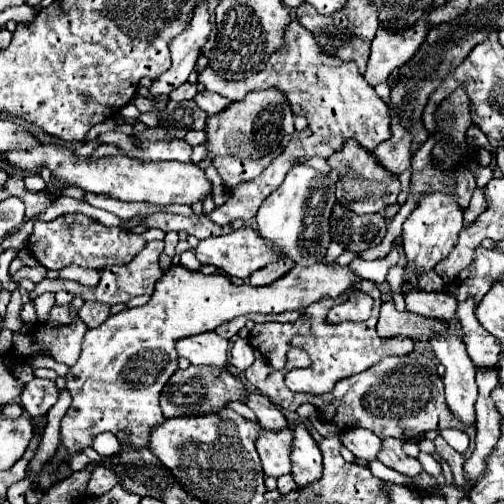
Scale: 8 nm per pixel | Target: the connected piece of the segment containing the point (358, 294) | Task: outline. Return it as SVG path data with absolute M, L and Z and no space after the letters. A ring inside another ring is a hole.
M355 291L347 301L335 305L329 311L329 321L331 323L365 321L371 317L371 309L373 309L373 299L363 291Z

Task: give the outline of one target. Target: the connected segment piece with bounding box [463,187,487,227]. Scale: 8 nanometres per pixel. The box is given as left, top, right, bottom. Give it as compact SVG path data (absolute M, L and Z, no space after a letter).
M477 187L473 191L473 197L471 197L471 205L465 209L463 213L463 225L471 225L483 211L487 209L487 201L485 201L485 191L481 187Z

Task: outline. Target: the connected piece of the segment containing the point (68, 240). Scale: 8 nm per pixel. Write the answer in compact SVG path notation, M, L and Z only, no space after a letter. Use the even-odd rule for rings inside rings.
M66 214L53 221L35 221L35 229L29 237L29 253L45 269L63 269L67 265L81 265L91 269L103 269L107 265L127 265L145 243L159 239L163 241L165 233L161 229L149 229L141 235L135 235L123 227L105 227L84 214Z

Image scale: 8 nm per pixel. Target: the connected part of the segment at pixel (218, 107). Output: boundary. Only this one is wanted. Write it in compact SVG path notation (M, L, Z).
M203 91L203 93L197 93L195 103L197 103L205 113L209 113L209 115L217 115L217 113L221 113L223 109L227 109L233 101L227 99L227 97L221 97L219 93Z

